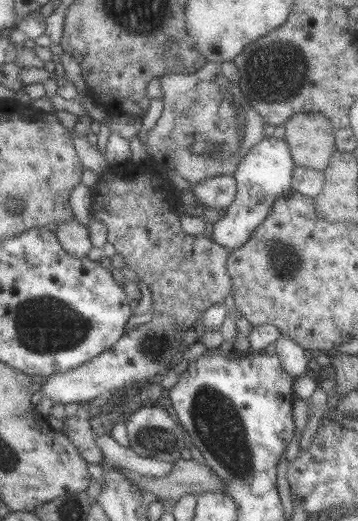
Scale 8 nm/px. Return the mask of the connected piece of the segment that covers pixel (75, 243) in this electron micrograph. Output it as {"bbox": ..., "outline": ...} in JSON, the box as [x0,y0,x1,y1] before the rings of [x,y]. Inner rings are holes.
{"bbox":[55,219,94,259],"outline":[[[76,219],[60,223],[61,226],[55,233],[66,251],[79,259],[88,257],[90,251],[94,249],[93,241],[91,241],[91,230],[87,230]]]}

